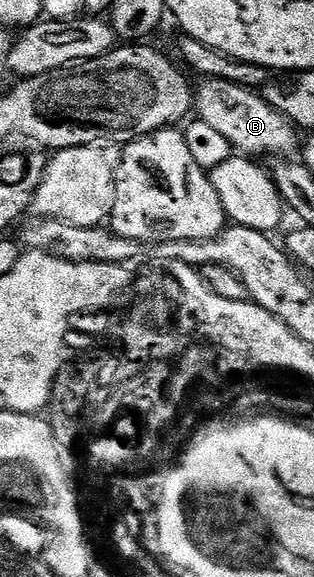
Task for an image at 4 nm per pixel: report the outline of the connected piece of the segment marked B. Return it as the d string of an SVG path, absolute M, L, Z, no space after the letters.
M204 79L199 83L201 85L197 84L194 89L195 116L210 123L210 127L215 127L231 143L233 150L256 159L260 159L263 153L277 153L280 159L284 159L292 155L295 149L297 152L297 130L292 122L274 111L274 107L270 107L270 103L259 92L229 81Z

